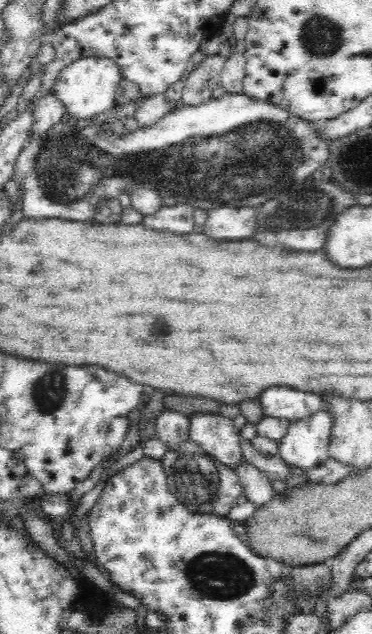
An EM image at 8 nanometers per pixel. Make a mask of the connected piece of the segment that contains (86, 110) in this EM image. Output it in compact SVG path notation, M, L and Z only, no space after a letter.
M89 56L78 59L61 70L55 79L55 86L51 93L56 93L61 102L65 104L66 117L89 117L104 115L115 107L116 92L122 79L121 68L109 56Z

